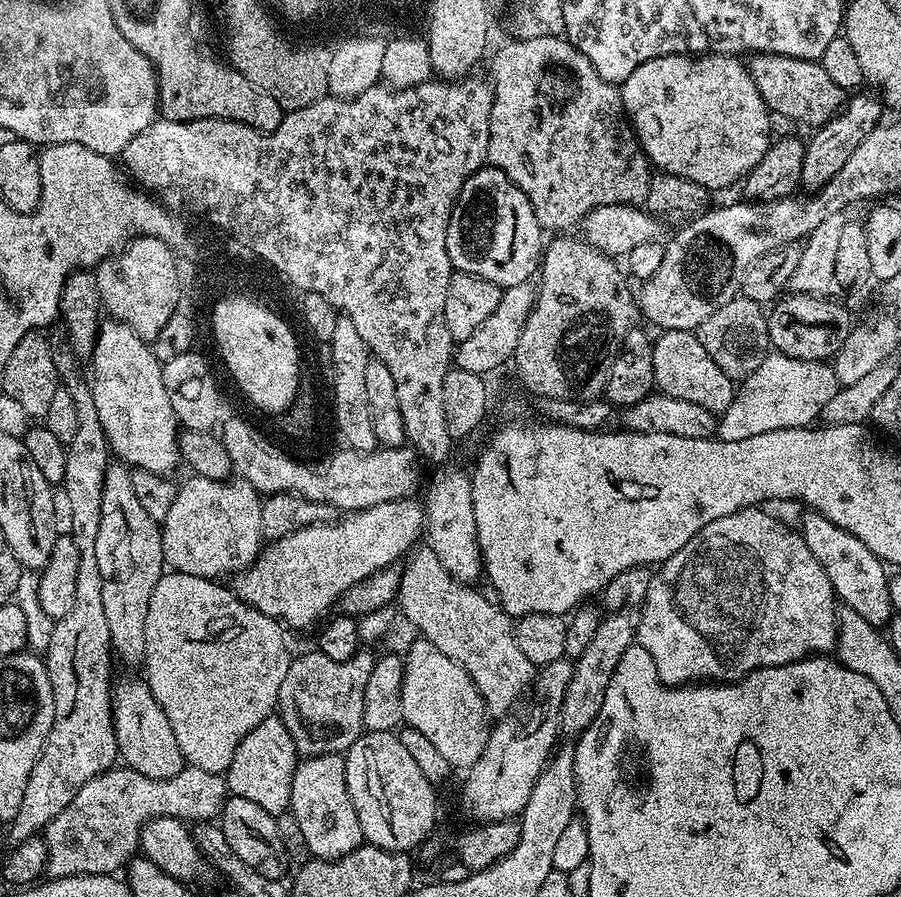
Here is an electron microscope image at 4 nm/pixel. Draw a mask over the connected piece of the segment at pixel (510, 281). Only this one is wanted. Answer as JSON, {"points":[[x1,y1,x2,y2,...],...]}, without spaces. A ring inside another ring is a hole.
{"points":[[485,166,466,178,462,190,456,195,456,204,444,229,444,250,448,260,457,272,469,272,491,284,499,284,501,289,531,281,537,275,542,260,540,244,542,221,536,217,536,211,526,194,502,170]]}

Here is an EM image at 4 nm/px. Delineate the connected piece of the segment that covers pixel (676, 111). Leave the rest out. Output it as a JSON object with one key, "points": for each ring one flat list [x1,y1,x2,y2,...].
{"points":[[673,54,670,56,659,56,650,62,646,62,642,66,638,66,634,70,634,74,630,74,623,82,620,88,620,97,624,99,624,110,627,119,630,121,639,141,640,147,644,149,644,155,648,157,653,165,656,164,661,173,670,176,681,176,687,180,693,180,709,190,715,188,724,188,727,184,739,181,748,175,754,166,758,166,758,162,762,162,762,158,768,153,770,147,770,139,768,135,772,132,772,120,770,109,765,103,765,99,757,83,753,79,751,71,747,67,744,68,739,64,739,59,733,58,728,54,711,54,712,56,700,56,697,60,691,60,688,54]]}

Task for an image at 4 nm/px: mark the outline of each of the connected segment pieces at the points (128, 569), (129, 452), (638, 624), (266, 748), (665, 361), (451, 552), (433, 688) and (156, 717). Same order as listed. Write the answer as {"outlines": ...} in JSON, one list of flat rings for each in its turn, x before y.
{"outlines":[[[120,462,109,463,104,473,104,493,100,499,100,529,96,539,102,610,106,612,106,622,110,630,115,655,117,652,126,663,137,665,144,658,144,609,150,590,148,576,152,576,151,578,159,577,165,567,162,528,157,517,155,520,148,511,149,509,140,501,140,496,134,494,129,469]],[[108,318,99,325,90,363,92,363,90,385,94,406,98,410,98,418,102,422,107,447,116,451,115,459,132,468,143,468,144,471,153,472,159,476,168,474,175,464,181,463,181,459,178,421,170,406,170,398,166,398,166,386,162,382,164,370,161,361,154,358,151,347,145,341,139,340,125,324]],[[760,506,740,508,729,516,711,520,706,526,697,530,694,538,686,542,686,546,679,548,673,556,669,556,655,569,650,586,638,608,640,620,638,616,634,624,634,636,644,647,647,659,652,659,651,667,654,669,655,679,661,684,684,686,689,682,735,682,743,680,751,672,756,672,760,668,776,668,779,664,794,664,805,658,815,657,817,654,831,653,837,647,838,597,826,570,797,529,795,532,790,525,775,520,770,513,763,512,764,510]],[[279,715,264,717,254,730,247,732,234,750,226,769,226,788,238,798,254,802,273,817,289,811,292,802,292,779,296,773,298,753]],[[669,327,659,337,655,337,654,378,655,387,669,396,686,398,690,402,698,402,703,408,711,408,717,414,723,413,733,406,734,380,716,364,716,359,708,352,705,341,696,337,695,331,680,331]],[[448,468,440,472,428,484,426,497,426,531,428,530,427,547,446,566,446,570,455,580,469,586,475,585,484,572,484,558,480,554,478,526,474,518,472,505,472,481,469,473]],[[402,616,391,623,386,643,393,649,390,649,393,653,408,652,404,660,402,659,401,688,398,695,403,723,409,728,421,731,426,738,440,736,440,732,460,732,460,763,456,768,471,768,484,748,486,709,484,699,478,694,466,670,446,658,446,654,438,651,429,640,418,638,416,627]],[[143,679,124,680,117,688,115,685,111,693,112,722,116,729,119,759,127,767,138,770,138,774,146,774,146,778,174,778,174,774,186,767,186,757,162,706,153,698,147,683]]]}

